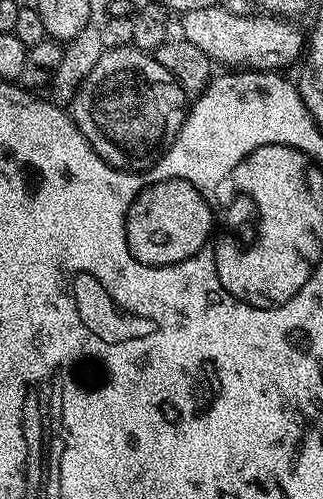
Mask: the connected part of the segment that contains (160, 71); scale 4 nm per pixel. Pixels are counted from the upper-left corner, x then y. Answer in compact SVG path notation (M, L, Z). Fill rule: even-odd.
M126 46L123 48L105 48L99 62L96 62L95 68L88 74L86 80L78 86L77 92L71 103L71 115L73 121L77 123L77 129L83 134L83 138L87 138L87 142L95 150L95 154L99 154L99 158L103 158L103 162L107 162L113 168L122 168L124 172L144 172L145 169L151 167L155 163L158 156L172 144L175 137L178 136L179 130L185 121L187 111L187 100L185 104L187 92L180 83L173 77L163 66L159 66L156 55L148 52L142 52L134 46Z

